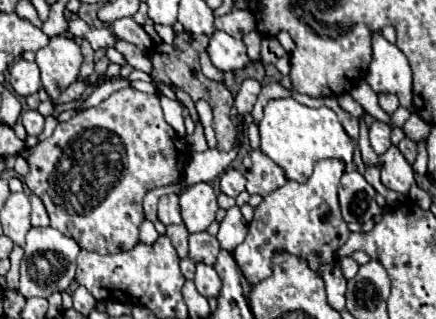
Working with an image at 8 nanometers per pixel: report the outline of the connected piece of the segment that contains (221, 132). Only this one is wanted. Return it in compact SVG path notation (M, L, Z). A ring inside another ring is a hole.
M180 32L174 36L174 42L172 44L166 44L166 42L160 42L160 44L154 44L146 54L152 62L152 84L156 86L158 82L164 82L168 88L180 88L184 90L194 102L198 100L206 100L214 112L214 120L212 120L212 128L216 132L216 140L218 140L218 150L224 150L228 152L232 146L234 146L234 140L236 140L236 130L230 122L230 108L234 104L234 96L232 92L224 86L224 84L218 84L218 82L212 82L208 80L202 70L200 70L200 52L206 50L208 46L208 36L206 34L190 34L190 32Z

